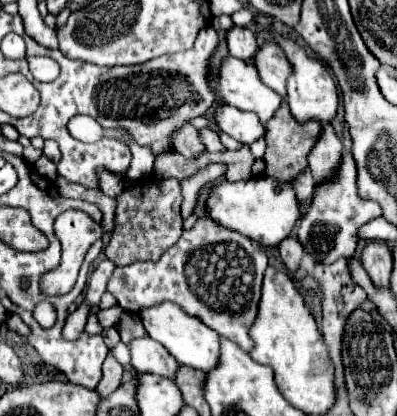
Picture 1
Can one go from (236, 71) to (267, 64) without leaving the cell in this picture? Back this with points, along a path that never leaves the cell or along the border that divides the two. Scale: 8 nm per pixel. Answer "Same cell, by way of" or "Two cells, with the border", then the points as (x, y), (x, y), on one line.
Two cells, with the border (254, 63), (262, 82), (278, 94), (281, 94), (285, 99)

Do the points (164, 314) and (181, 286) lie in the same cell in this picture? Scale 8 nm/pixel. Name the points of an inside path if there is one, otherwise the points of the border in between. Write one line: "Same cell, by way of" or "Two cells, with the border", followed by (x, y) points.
Two cells, with the border (139, 316), (142, 310), (160, 305), (161, 303), (173, 302), (186, 314), (199, 318), (206, 326), (216, 330), (218, 334), (221, 334), (221, 337)

